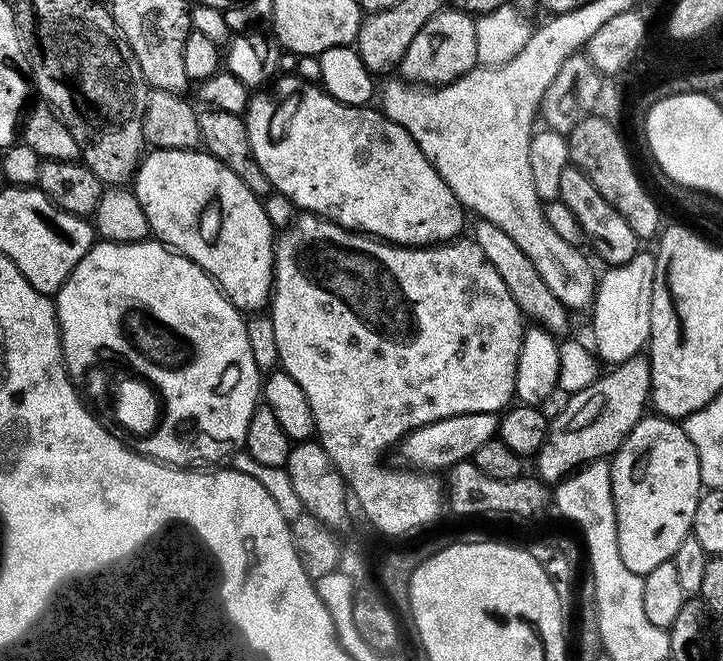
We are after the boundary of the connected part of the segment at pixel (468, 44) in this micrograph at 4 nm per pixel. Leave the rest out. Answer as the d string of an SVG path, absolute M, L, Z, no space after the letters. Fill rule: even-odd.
M442 10L414 34L414 42L410 42L410 50L406 50L398 72L403 79L417 86L449 84L477 67L477 54L475 19L466 12Z

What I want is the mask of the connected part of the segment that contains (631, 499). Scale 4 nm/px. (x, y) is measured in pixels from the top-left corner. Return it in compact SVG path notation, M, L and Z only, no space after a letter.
M646 414L634 426L634 430L630 430L610 463L614 514L618 522L618 554L622 554L622 562L626 562L629 570L645 576L654 570L654 566L662 566L662 562L673 559L678 546L682 546L691 533L694 510L698 510L702 495L698 450L694 450L694 442L690 442L685 434L683 423L669 420L666 416Z

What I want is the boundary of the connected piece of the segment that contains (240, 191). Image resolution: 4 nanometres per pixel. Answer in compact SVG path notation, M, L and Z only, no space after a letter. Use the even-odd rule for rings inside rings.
M152 148L136 168L134 191L138 202L142 202L142 210L146 210L151 235L159 243L195 262L241 313L256 314L269 307L272 270L276 266L274 226L270 218L266 218L261 197L253 194L234 170L206 150Z

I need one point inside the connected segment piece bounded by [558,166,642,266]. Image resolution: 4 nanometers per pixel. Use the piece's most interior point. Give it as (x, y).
(605, 230)

